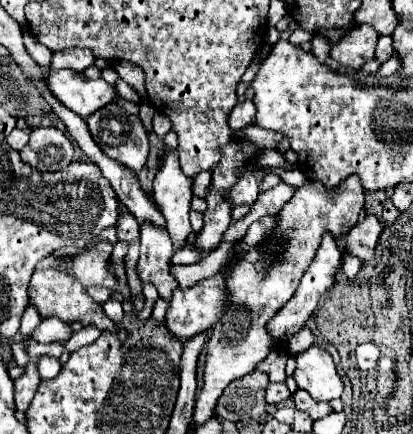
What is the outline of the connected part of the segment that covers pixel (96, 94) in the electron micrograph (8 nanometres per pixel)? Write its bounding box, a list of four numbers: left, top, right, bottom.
[49,72,117,118]

